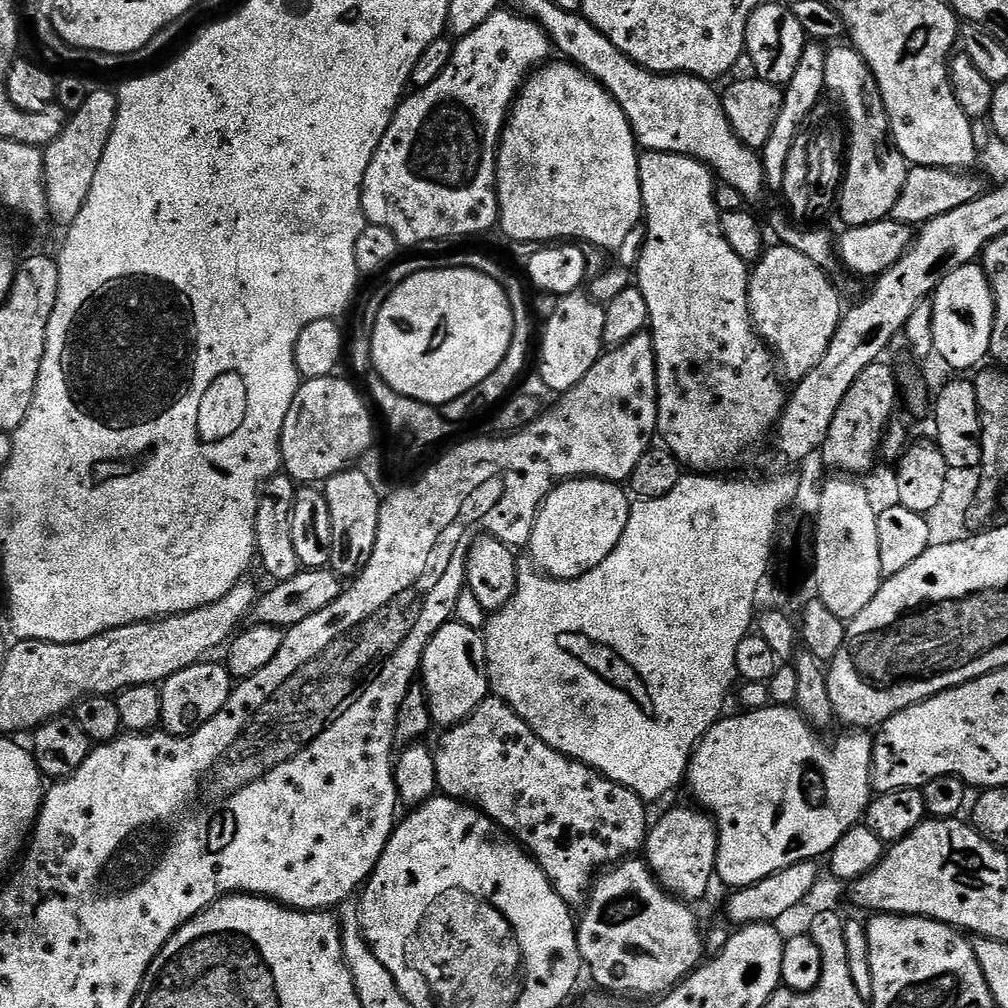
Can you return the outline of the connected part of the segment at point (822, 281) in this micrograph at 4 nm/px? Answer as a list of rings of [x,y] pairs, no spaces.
[[[787,246],[779,247],[769,247],[751,269],[748,282],[748,309],[752,311],[752,322],[760,339],[769,349],[774,350],[779,363],[780,360],[784,363],[789,381],[795,382],[801,380],[810,370],[814,370],[818,362],[822,362],[822,354],[826,354],[836,328],[840,325],[842,307],[840,308],[840,296],[836,293],[835,286],[828,281],[831,280],[829,273],[814,266],[814,262],[806,258],[806,254]]]

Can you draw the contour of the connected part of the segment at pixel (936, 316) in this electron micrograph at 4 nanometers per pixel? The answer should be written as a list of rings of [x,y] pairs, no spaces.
[[[973,262],[954,270],[954,274],[946,274],[930,297],[932,306],[932,329],[934,330],[934,352],[941,356],[952,368],[972,368],[976,370],[989,359],[992,347],[990,338],[994,330],[994,298],[990,290],[990,282],[986,278],[983,267]]]

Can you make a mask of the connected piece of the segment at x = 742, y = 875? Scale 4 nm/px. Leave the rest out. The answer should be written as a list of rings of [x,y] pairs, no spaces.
[[[767,706],[760,708],[757,712],[744,712],[741,716],[728,716],[717,720],[707,734],[700,740],[692,754],[692,761],[688,763],[688,775],[686,777],[686,788],[692,791],[692,796],[697,805],[707,812],[716,822],[716,837],[718,838],[718,854],[716,855],[716,876],[724,884],[729,884],[729,889],[739,890],[756,884],[762,878],[774,874],[778,870],[786,870],[787,867],[802,863],[804,860],[819,861],[827,857],[833,846],[850,830],[855,824],[864,819],[864,812],[873,798],[872,787],[872,746],[874,743],[871,735],[860,730],[852,730],[849,736],[840,736],[833,744],[827,744],[821,733],[813,728],[799,711],[792,706]]]

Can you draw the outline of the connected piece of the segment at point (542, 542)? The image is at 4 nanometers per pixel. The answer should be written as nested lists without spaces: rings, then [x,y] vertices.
[[[577,478],[557,484],[536,516],[530,549],[531,563],[553,580],[573,580],[598,566],[618,546],[632,504],[627,491],[610,480]]]

